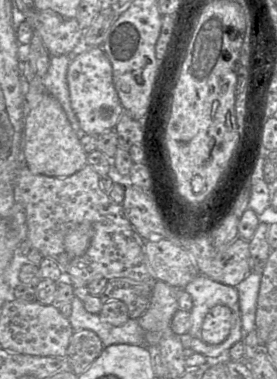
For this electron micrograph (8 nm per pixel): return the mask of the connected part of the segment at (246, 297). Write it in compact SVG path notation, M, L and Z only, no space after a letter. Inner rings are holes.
M250 272L245 279L236 286L239 296L242 331L244 337L256 328L256 311L261 276L261 272Z

